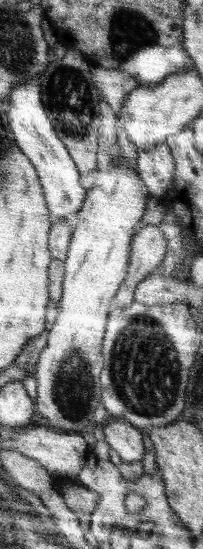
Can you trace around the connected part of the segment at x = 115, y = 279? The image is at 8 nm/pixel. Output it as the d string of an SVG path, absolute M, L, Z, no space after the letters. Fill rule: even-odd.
M124 157L111 161L110 167L96 173L92 189L86 192L83 206L77 211L75 230L71 233L71 241L65 257L65 274L63 277L63 292L58 303L59 312L54 325L50 328L46 347L40 352L34 377L37 382L36 416L37 420L51 425L60 432L85 431L90 423L93 412L101 403L101 387L99 385L101 371L104 365L102 353L103 337L110 311L113 308L114 297L120 284L126 279L130 242L135 235L135 228L140 223L147 200L149 189L134 169L128 167Z

